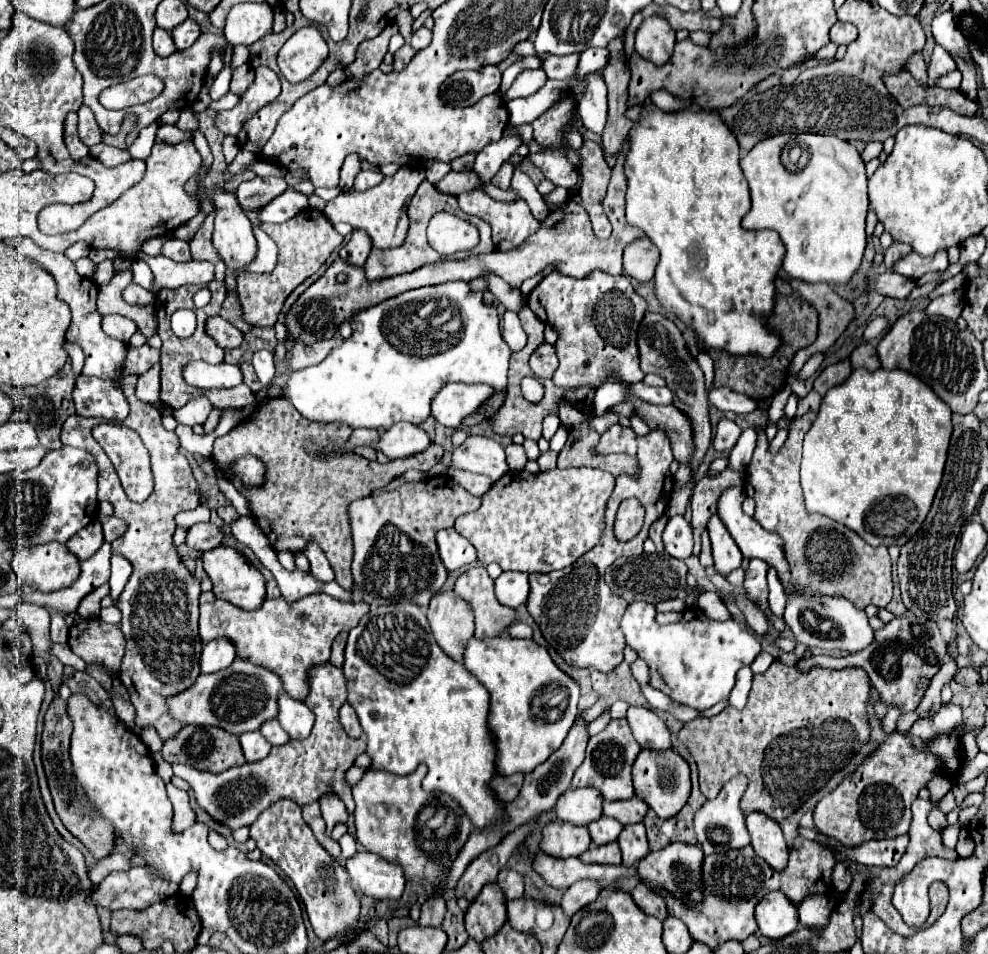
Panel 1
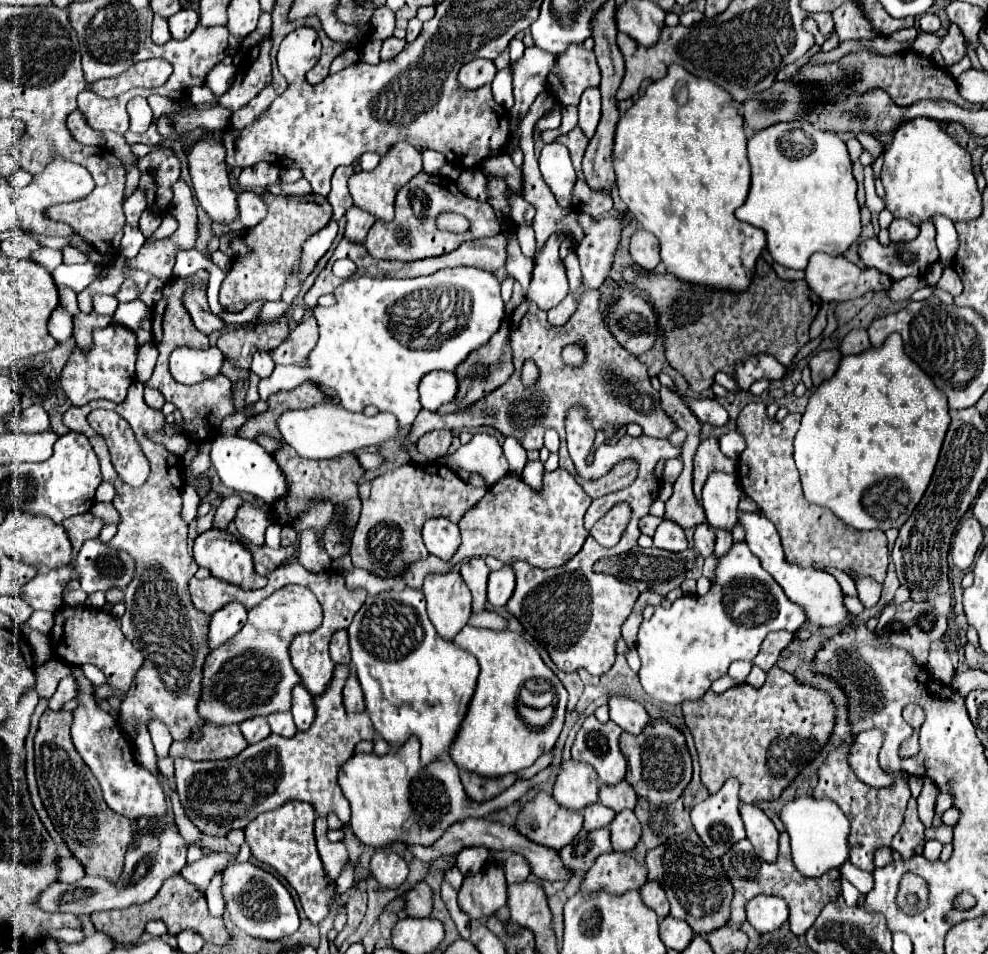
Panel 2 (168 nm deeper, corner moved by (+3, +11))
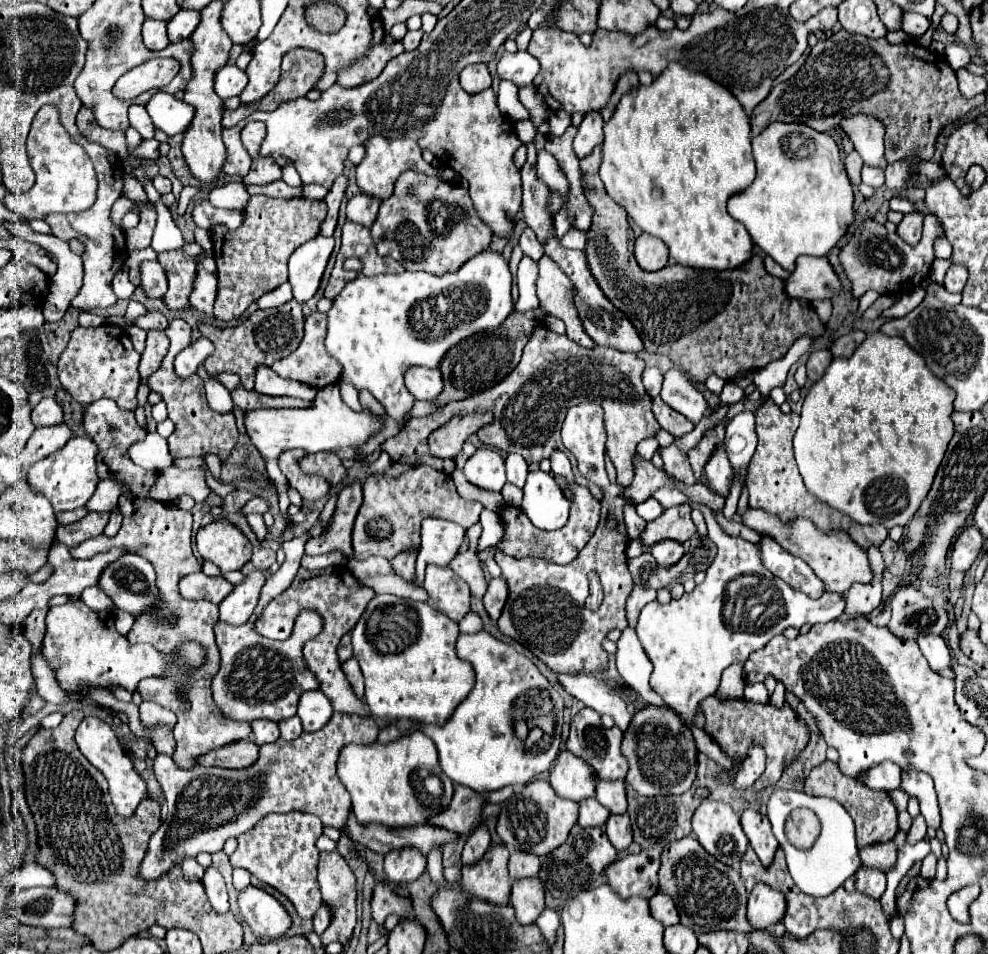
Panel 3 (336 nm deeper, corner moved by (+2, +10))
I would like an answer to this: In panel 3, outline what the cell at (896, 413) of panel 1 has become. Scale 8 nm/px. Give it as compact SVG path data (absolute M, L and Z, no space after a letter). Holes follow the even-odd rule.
M872 333L864 339L864 343L854 351L852 357L848 359L834 359L830 363L830 369L826 369L822 381L816 381L808 395L804 397L804 403L802 403L802 413L800 413L800 427L794 435L794 457L796 457L796 463L798 463L798 469L800 469L800 475L804 479L804 485L806 489L818 497L820 501L828 503L830 507L842 511L844 515L848 515L850 519L854 519L856 523L862 523L862 525L884 525L886 529L892 529L894 525L906 525L912 515L918 511L922 499L926 497L926 493L930 491L932 487L932 481L934 481L934 475L936 475L936 469L938 465L942 463L942 457L946 453L946 447L952 439L952 433L954 433L954 423L950 419L950 413L954 411L952 409L952 401L954 401L954 391L944 385L938 377L934 377L934 373L930 373L930 369L926 367L926 363L922 361L922 357L918 353L914 353L914 349L908 347L908 343L902 339L902 337L888 337L888 335L882 335L882 333Z

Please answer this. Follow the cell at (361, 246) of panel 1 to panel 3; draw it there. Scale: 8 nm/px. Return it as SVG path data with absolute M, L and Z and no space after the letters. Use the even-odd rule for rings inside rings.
M360 193L348 201L348 221L354 221L362 227L370 227L376 219L378 207L380 207L380 199Z

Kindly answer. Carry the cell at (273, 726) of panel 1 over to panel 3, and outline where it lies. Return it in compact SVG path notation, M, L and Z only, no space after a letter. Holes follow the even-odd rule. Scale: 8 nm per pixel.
M298 715L290 717L290 719L282 719L278 721L278 727L280 727L280 737L290 741L290 739L296 739L300 733L302 733L302 723L298 719Z

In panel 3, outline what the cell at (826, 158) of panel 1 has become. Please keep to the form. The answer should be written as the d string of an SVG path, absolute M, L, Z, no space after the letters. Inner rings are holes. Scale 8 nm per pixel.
M772 123L752 139L752 151L758 169L756 179L746 191L730 197L728 213L740 221L748 229L754 243L786 271L794 269L800 255L828 255L854 221L854 193L838 143L830 135L818 133L802 123Z

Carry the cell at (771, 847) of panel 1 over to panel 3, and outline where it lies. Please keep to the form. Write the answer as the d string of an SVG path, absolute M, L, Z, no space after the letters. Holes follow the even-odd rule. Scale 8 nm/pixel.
M746 809L742 813L742 829L762 865L770 865L770 861L774 859L774 851L778 849L778 841L770 829L768 817L760 811Z

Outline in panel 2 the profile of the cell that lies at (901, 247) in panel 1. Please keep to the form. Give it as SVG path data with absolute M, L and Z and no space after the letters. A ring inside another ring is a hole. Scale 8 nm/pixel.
M895 218L889 226L889 236L891 236L891 242L901 242L901 240L915 240L919 234L919 226L909 222L909 220L903 220L903 218Z

